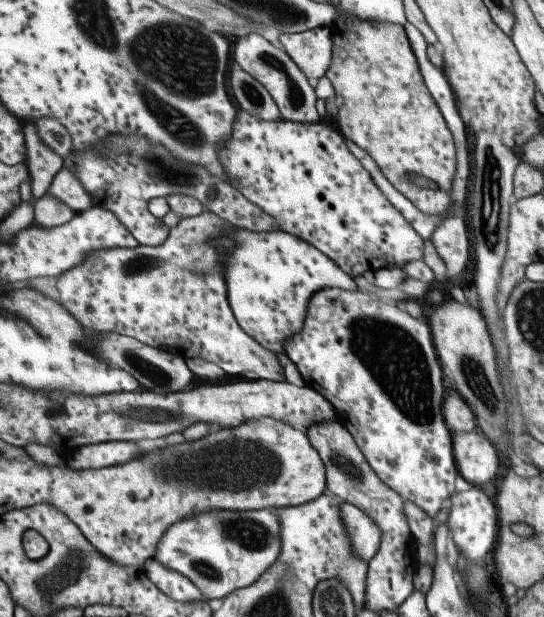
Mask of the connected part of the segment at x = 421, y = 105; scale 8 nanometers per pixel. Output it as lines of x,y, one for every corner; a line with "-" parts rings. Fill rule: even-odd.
339,17
333,27
333,58
326,77
336,90
335,106
339,111
338,127
349,142
366,150
381,167
383,174
417,208
428,215
443,217
454,208
454,182
456,176
455,139
440,106
427,88
420,62
413,50
408,32
401,23
366,21
357,17
-
409,172
425,176
435,182
435,188
419,188
411,184

